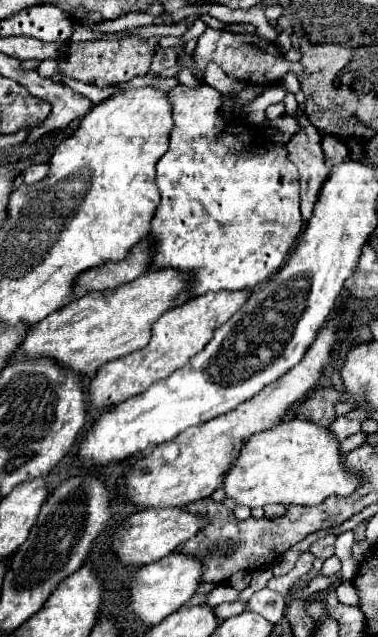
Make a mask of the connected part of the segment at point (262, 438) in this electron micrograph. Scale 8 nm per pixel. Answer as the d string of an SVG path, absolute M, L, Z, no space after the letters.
M288 420L278 424L276 428L256 432L248 438L248 442L242 444L242 450L236 458L236 464L228 470L228 476L224 478L224 492L228 498L232 498L236 504L248 506L248 508L262 508L266 504L300 504L300 506L316 506L324 502L328 496L348 496L358 486L360 480L356 476L350 476L344 472L342 460L344 454L338 450L338 442L330 434L328 428L320 428L308 420Z

